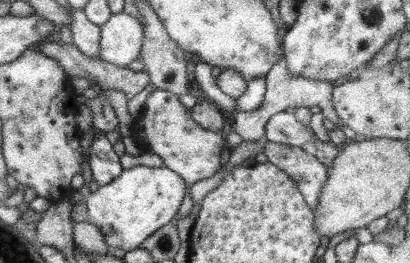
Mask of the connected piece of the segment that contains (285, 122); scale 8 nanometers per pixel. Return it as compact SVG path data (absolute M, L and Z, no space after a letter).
M293 111L277 112L269 118L266 128L266 138L273 143L284 143L303 147L317 139L310 125L303 125L294 116Z

